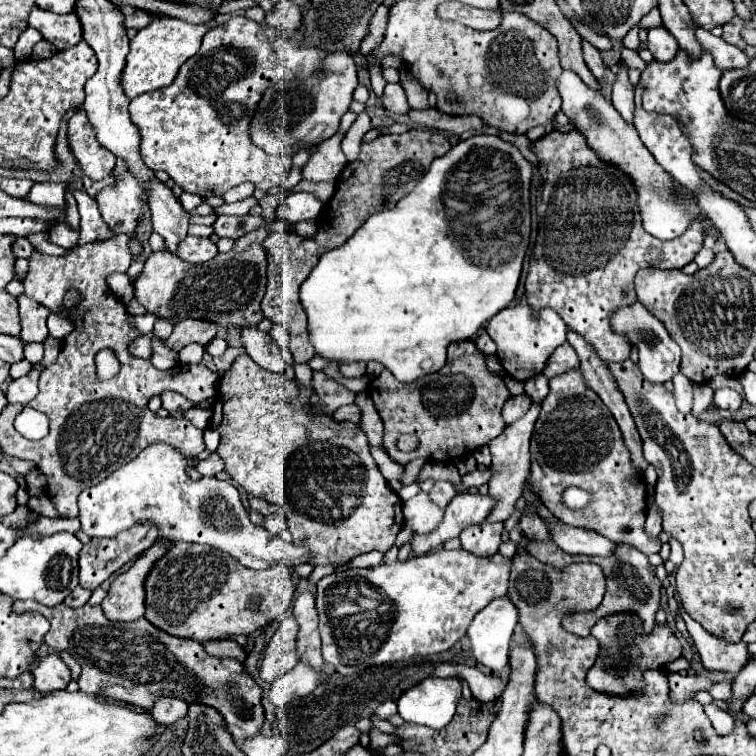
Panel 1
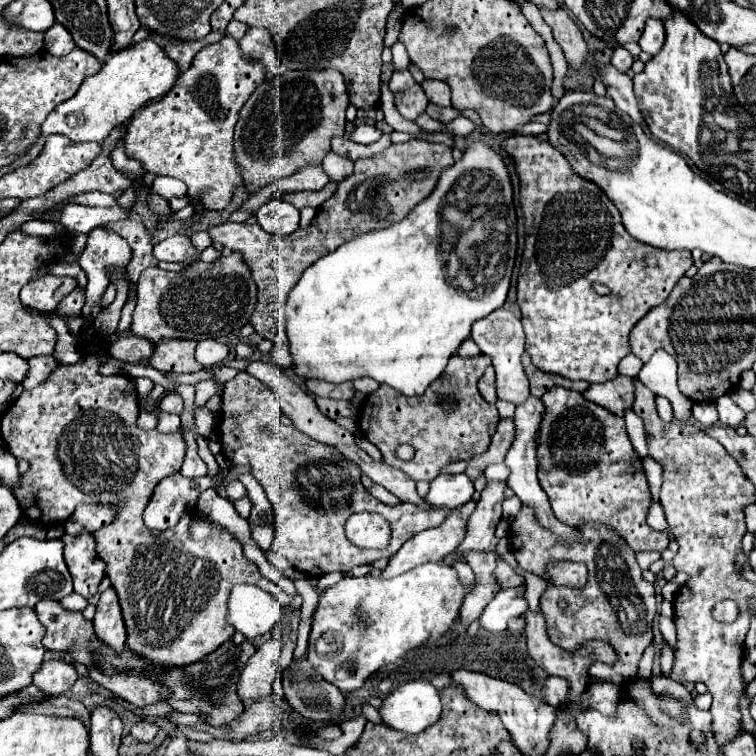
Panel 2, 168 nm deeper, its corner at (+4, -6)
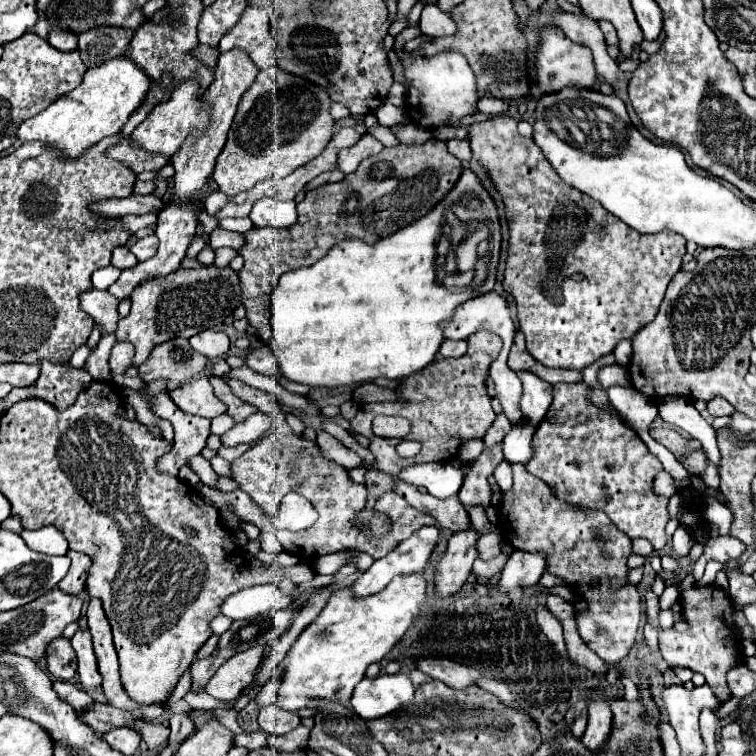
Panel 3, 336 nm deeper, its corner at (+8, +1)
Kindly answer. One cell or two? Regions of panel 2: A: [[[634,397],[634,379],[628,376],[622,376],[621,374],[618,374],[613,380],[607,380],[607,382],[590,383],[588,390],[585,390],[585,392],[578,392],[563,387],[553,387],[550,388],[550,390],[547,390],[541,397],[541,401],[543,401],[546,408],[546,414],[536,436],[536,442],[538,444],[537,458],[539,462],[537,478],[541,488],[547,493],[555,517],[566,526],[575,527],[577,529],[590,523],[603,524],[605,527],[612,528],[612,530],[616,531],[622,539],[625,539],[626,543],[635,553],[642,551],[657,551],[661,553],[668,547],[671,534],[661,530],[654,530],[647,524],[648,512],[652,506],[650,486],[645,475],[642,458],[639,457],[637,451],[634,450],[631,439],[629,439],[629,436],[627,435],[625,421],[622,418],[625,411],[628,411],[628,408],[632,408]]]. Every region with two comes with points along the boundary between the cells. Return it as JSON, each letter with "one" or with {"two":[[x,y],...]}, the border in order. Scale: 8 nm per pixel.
{"A":{"two":[[582,392],[587,399],[621,416]]}}

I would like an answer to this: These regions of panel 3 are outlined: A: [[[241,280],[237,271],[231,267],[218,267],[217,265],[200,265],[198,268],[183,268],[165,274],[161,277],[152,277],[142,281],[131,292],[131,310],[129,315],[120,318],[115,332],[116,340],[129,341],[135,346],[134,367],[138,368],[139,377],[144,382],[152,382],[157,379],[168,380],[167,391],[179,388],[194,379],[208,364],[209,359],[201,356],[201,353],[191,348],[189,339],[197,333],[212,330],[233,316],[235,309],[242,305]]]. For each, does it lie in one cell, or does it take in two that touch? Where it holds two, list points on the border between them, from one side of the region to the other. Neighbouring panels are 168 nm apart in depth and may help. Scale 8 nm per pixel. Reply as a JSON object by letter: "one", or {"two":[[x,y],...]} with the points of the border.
{"A":{"two":[[187,340],[182,336],[174,336],[160,342],[138,367]]}}

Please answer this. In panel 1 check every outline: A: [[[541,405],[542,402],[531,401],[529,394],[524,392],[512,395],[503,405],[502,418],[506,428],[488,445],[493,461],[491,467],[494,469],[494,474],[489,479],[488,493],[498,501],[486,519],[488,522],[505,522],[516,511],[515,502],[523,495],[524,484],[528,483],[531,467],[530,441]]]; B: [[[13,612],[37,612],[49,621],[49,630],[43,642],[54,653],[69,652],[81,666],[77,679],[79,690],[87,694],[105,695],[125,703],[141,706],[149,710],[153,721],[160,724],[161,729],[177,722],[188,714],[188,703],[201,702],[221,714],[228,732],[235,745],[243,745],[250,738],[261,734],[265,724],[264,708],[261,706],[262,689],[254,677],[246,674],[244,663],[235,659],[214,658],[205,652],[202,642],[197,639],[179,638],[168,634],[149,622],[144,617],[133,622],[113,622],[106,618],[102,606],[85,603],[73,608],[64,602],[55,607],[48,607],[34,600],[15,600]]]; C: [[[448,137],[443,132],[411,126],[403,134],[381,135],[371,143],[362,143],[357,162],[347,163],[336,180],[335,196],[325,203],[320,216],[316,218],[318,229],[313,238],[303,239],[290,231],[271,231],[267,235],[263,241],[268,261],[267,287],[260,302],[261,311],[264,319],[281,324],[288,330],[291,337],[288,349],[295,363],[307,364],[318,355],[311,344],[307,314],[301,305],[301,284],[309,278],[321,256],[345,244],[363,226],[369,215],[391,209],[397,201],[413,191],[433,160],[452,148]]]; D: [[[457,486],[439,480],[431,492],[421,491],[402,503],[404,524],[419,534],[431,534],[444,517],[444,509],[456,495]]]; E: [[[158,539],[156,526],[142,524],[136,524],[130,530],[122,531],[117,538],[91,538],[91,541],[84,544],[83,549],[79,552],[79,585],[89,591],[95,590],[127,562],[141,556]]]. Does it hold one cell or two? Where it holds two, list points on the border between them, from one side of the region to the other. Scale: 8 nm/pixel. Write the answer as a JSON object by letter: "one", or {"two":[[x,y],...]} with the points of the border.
{"A":{"two":[[532,401],[515,421],[506,425]]},"B":{"two":[[188,702],[174,696],[160,696],[153,702],[149,710]]},"C":"one","D":{"two":[[429,493],[427,496],[443,510]]},"E":"one"}

